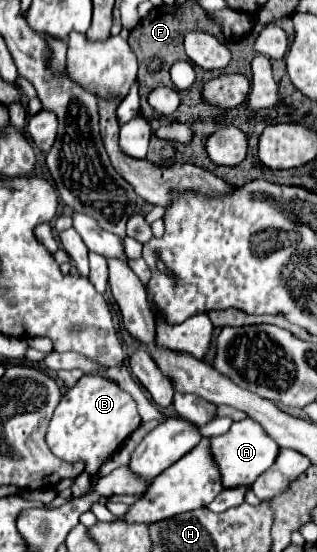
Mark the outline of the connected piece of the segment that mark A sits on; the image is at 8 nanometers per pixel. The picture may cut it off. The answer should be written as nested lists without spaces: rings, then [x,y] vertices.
[[[249,418],[233,422],[229,432],[211,438],[211,456],[219,468],[221,484],[225,488],[251,486],[261,472],[271,468],[277,452],[279,452],[279,446],[263,432],[263,428],[255,420],[249,420]]]

